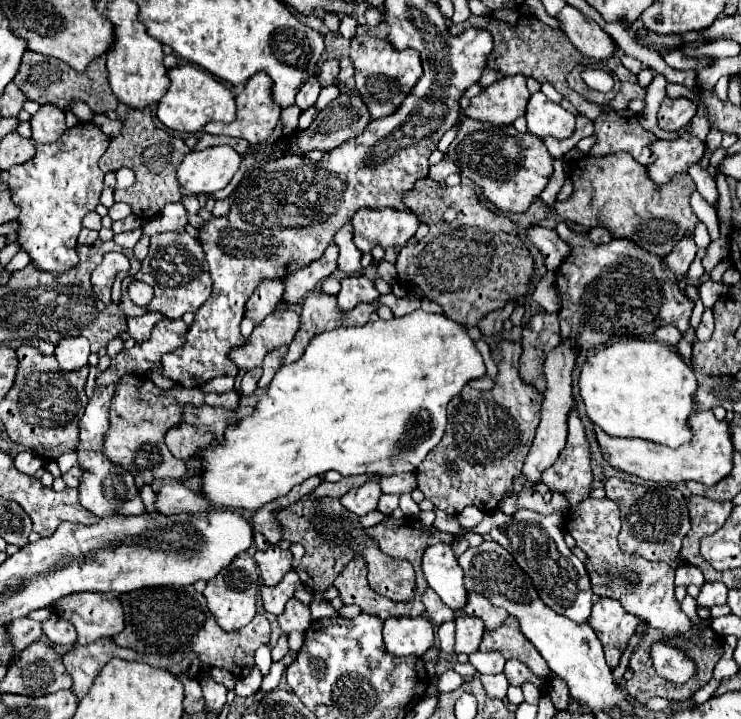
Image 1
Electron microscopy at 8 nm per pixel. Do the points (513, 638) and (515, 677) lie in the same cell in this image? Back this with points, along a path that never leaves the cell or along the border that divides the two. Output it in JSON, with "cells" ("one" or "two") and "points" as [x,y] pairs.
{"cells":"two","points":[[505,661],[514,659],[524,662],[534,674],[543,678],[547,683]]}

